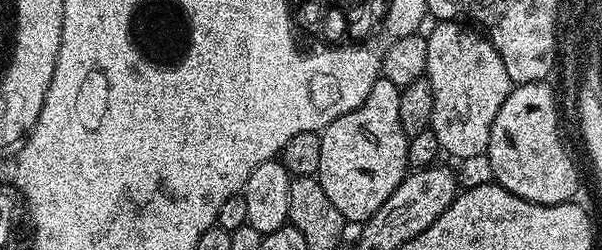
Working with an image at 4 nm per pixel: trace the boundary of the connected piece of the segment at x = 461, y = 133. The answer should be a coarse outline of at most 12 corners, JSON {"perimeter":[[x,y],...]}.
{"perimeter":[[438,22],[425,80],[441,152],[485,153],[512,88],[489,37]]}

